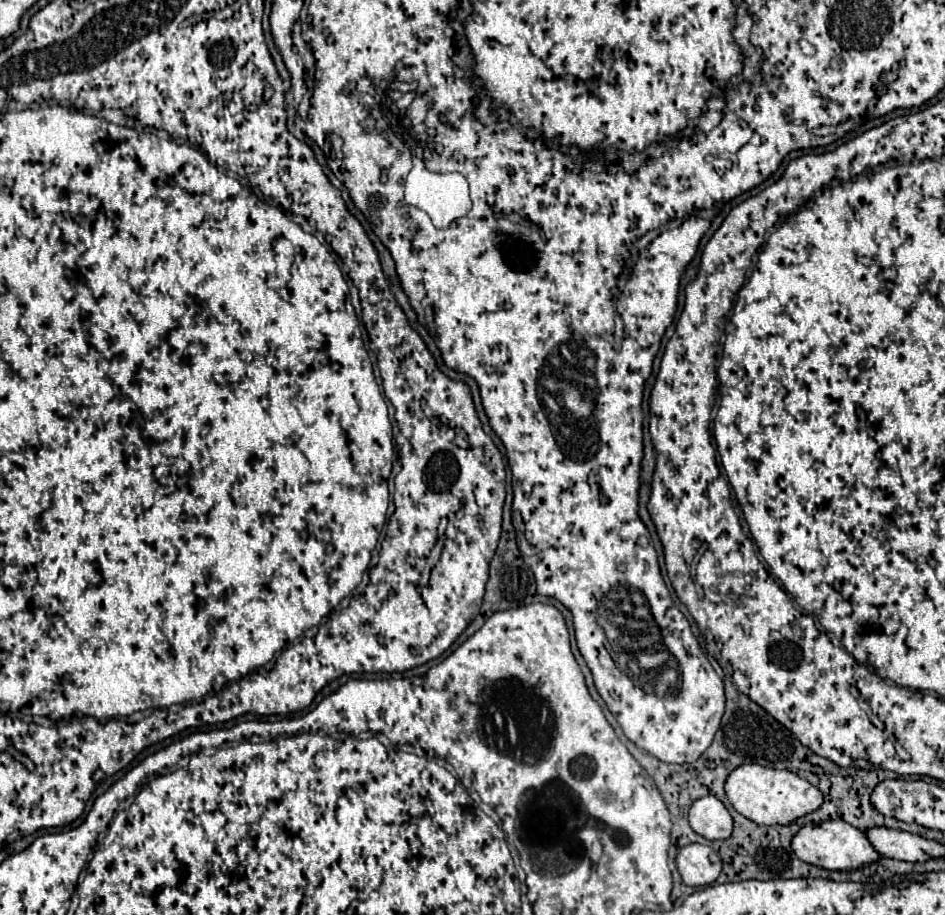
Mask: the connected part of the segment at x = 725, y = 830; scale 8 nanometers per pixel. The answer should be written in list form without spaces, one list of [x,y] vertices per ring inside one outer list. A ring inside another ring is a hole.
[[[713,795],[697,799],[689,809],[689,823],[695,833],[709,841],[727,839],[733,831],[733,817],[727,807]]]

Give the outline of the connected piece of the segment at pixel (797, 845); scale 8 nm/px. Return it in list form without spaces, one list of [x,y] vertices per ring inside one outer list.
[[[825,821],[823,825],[805,825],[793,837],[791,847],[801,861],[829,871],[857,871],[881,859],[881,855],[867,839],[867,833],[855,829],[853,825],[847,825],[845,821]]]

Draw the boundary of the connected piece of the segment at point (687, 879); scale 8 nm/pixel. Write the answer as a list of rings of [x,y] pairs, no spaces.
[[[691,843],[683,847],[675,859],[685,885],[703,887],[717,881],[721,873],[721,857],[709,845]]]

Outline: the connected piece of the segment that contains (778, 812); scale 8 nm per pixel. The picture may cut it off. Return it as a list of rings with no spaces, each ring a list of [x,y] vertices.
[[[741,765],[731,771],[725,783],[725,793],[731,805],[747,819],[757,825],[791,825],[799,817],[817,811],[823,805],[823,795],[817,787],[813,787],[807,779],[791,773],[777,771],[761,765]]]

